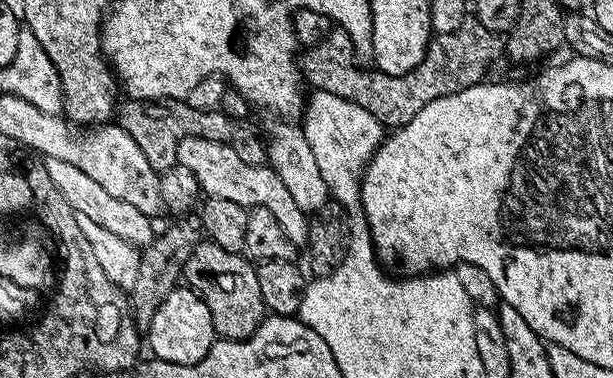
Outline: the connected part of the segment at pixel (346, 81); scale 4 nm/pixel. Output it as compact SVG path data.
M469 18L454 33L433 34L426 49L426 57L410 73L387 75L379 69L365 69L356 61L354 45L350 35L340 26L332 31L318 45L307 48L299 56L300 74L309 88L346 97L354 105L362 105L366 113L374 113L385 128L395 129L414 121L430 101L438 97L450 97L476 83L485 82L488 70L496 63L499 55L506 51L506 43L497 32L486 29L476 18Z

